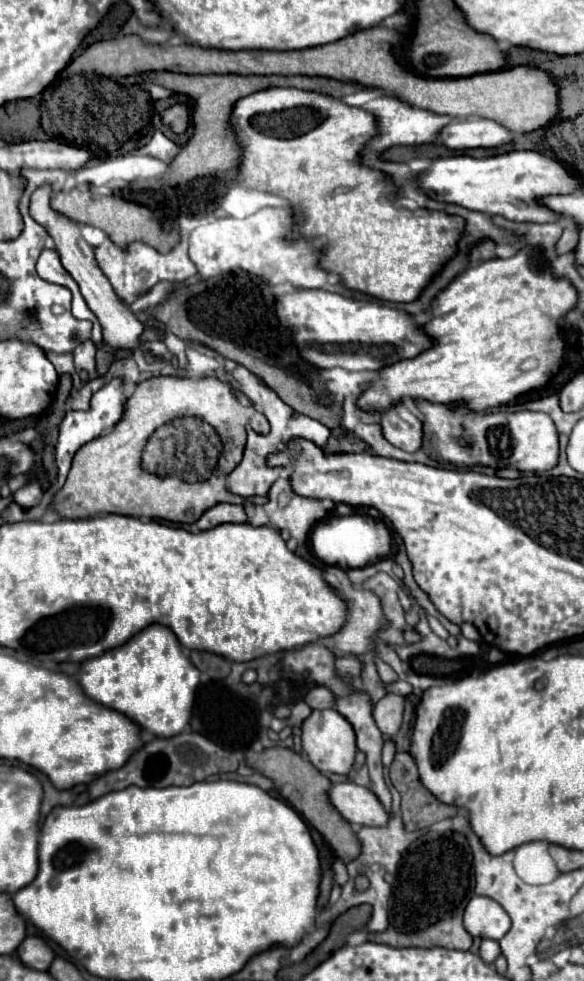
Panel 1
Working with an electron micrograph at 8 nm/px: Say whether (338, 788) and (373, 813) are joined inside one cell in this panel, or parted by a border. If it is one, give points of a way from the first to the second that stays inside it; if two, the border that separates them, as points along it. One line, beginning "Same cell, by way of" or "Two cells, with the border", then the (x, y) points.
Same cell, by way of (353, 806)

